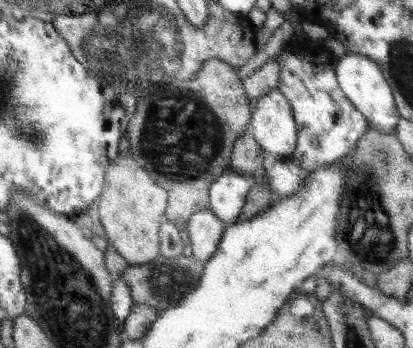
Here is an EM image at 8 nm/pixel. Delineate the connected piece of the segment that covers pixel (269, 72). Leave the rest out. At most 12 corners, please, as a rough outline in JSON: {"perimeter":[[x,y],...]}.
{"perimeter":[[278,55],[243,79],[244,91],[255,103],[280,83]]}

